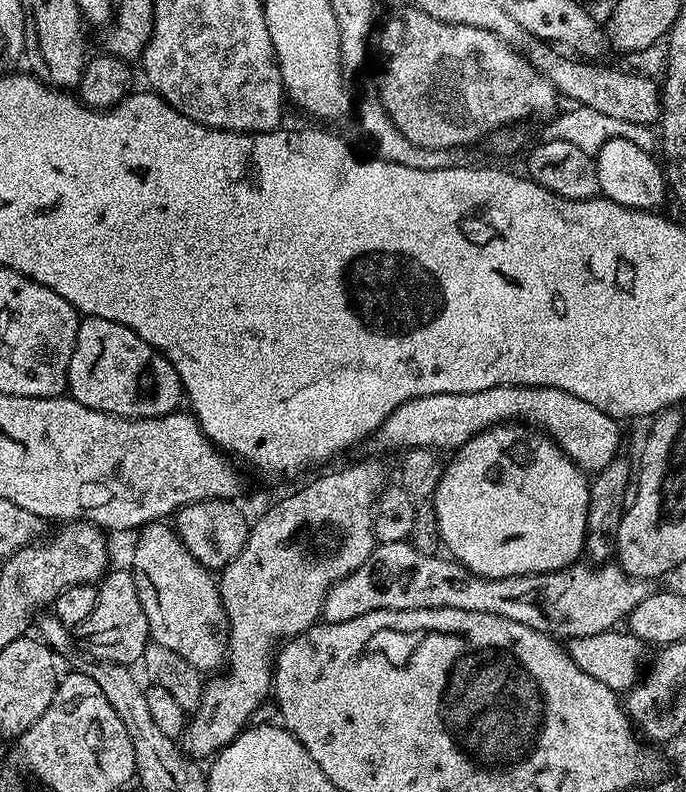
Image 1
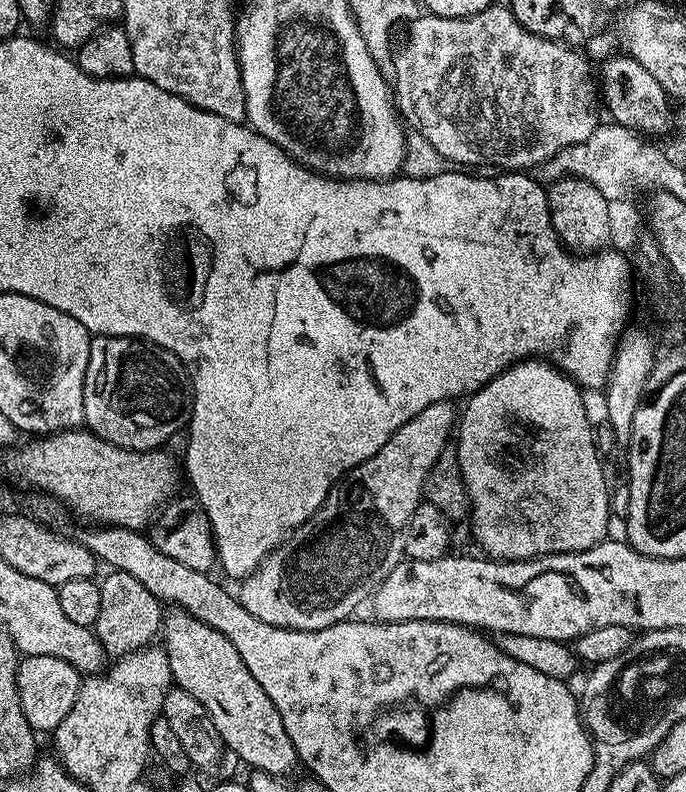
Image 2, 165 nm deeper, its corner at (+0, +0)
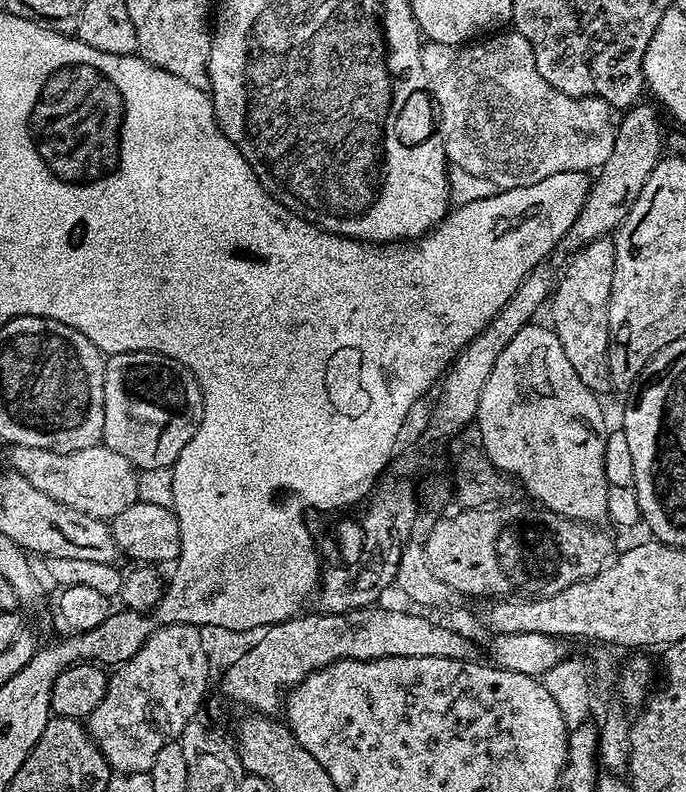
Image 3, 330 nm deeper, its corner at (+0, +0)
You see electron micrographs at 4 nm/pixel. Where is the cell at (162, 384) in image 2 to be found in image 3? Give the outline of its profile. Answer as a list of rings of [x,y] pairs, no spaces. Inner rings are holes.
[[[114,352],[105,359],[104,362],[104,439],[102,441],[105,448],[114,450],[117,454],[122,454],[122,458],[130,461],[135,468],[152,472],[155,468],[171,469],[172,463],[179,456],[185,455],[189,451],[188,443],[192,439],[197,439],[198,425],[204,415],[204,396],[200,392],[198,382],[194,374],[186,366],[182,366],[174,358],[163,356],[160,352]]]

